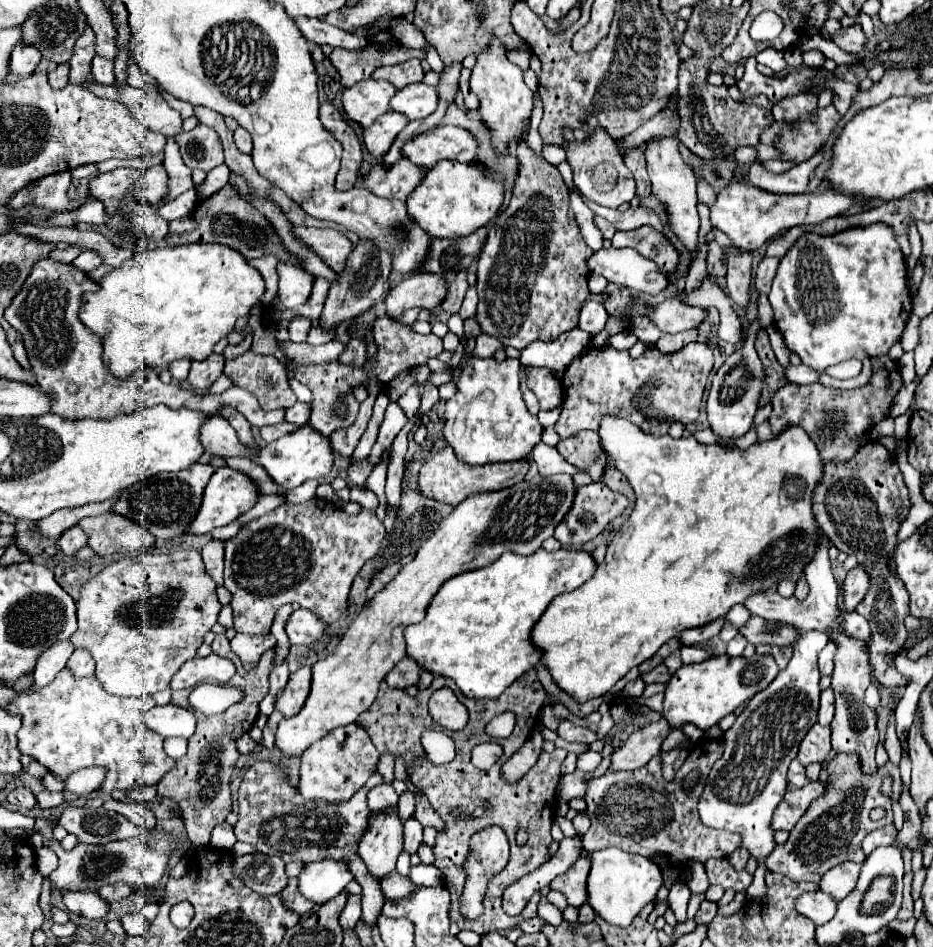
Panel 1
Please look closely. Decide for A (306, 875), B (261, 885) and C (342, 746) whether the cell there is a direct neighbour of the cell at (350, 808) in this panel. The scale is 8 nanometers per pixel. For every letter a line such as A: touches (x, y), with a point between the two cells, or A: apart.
A: touches (335, 860)
B: touches (272, 854)
C: touches (327, 799)

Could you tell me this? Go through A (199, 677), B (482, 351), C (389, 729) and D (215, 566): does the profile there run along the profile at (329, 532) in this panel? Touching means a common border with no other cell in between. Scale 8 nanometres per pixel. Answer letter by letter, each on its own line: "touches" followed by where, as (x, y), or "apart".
A: apart
B: apart
C: apart
D: touches (223, 562)

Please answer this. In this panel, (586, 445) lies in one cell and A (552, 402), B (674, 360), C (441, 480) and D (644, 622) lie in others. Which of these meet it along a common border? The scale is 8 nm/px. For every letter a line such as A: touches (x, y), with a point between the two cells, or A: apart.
A: apart
B: touches (579, 432)
C: apart
D: touches (603, 446)

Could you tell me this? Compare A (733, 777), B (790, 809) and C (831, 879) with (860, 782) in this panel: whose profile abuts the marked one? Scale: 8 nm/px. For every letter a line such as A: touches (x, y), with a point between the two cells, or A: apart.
A: touches (771, 851)
B: touches (811, 805)
C: touches (837, 865)

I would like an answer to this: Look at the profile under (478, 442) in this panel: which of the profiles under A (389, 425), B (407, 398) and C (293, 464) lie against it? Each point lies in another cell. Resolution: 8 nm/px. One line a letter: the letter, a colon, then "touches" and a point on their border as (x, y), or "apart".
A: apart
B: apart
C: apart

